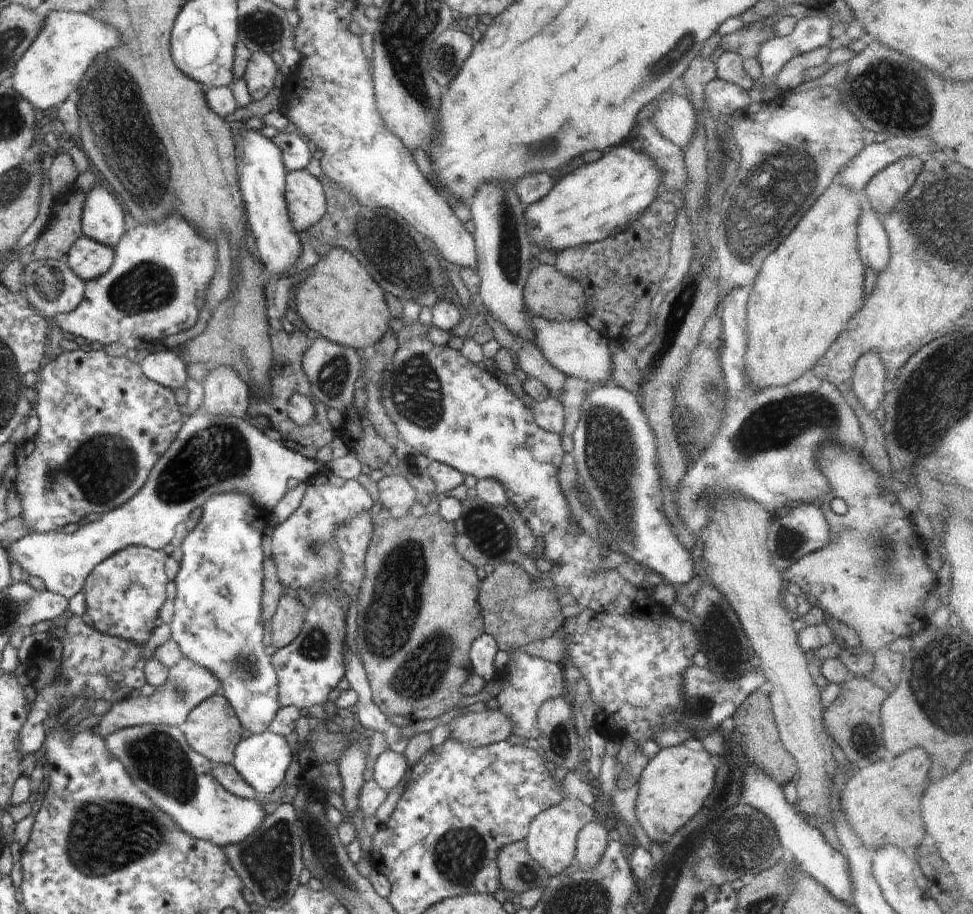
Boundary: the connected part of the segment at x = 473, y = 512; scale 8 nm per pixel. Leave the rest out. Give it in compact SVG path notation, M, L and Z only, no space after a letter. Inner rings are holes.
M480 497L462 500L462 516L455 522L455 549L459 555L476 569L490 564L519 564L528 575L541 575L535 557L522 554L514 528L514 520L505 507L486 504Z

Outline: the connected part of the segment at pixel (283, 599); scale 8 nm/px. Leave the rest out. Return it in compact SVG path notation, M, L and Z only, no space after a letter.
M287 594L280 597L276 612L270 620L272 644L276 648L290 644L300 634L304 626L306 609L307 607L301 604L298 597L291 597Z

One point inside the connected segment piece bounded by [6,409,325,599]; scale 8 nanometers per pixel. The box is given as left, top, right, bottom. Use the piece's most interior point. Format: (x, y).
(212, 454)

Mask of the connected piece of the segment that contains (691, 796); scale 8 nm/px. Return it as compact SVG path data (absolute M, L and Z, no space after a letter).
M696 744L664 747L644 766L638 783L635 815L651 841L665 846L696 812L702 810L714 790L716 767L711 754Z

